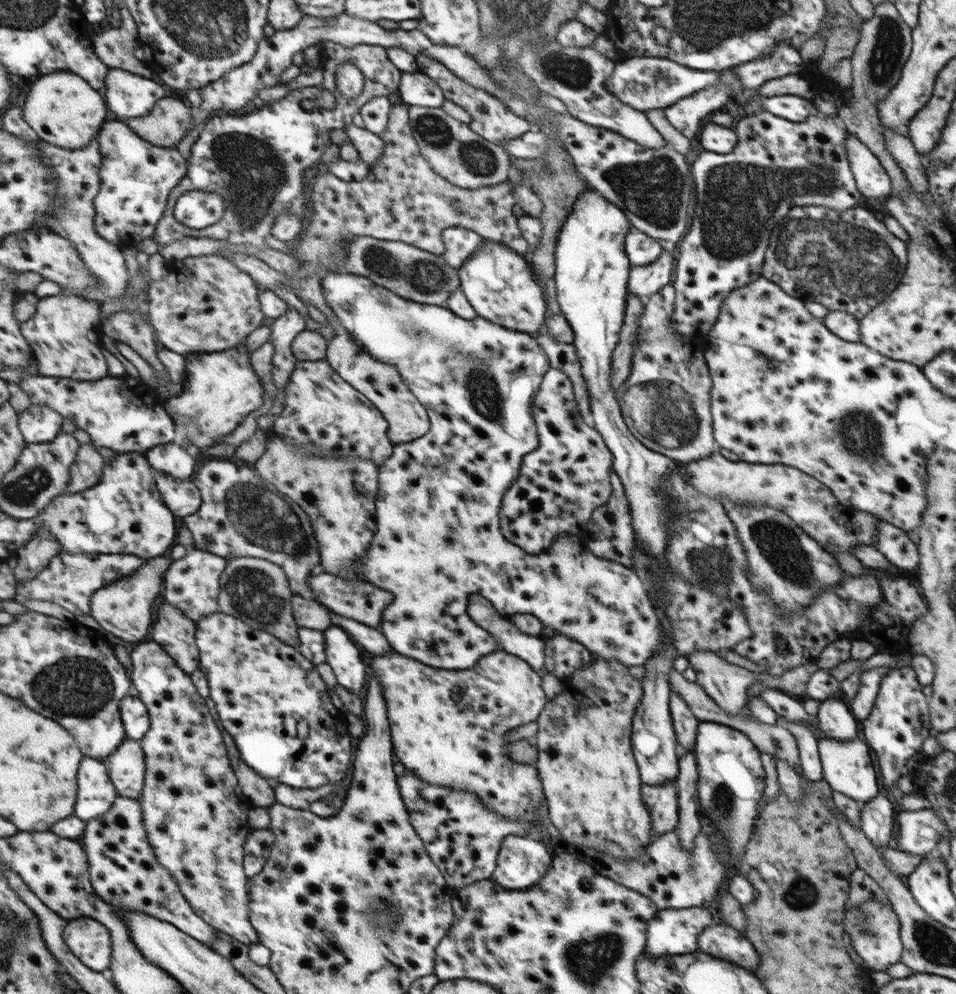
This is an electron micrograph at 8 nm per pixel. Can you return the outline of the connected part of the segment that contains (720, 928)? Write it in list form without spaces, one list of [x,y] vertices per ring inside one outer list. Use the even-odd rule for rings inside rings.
[[[721,922],[706,927],[698,939],[698,950],[734,963],[754,973],[760,962],[760,954],[756,952],[752,942],[742,932]]]

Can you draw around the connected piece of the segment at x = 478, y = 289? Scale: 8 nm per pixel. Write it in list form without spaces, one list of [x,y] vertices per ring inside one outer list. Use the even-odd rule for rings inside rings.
[[[485,238],[485,244],[458,269],[461,277],[461,292],[469,303],[478,310],[478,316],[494,320],[504,328],[514,328],[516,332],[536,332],[546,320],[546,302],[540,286],[532,276],[532,266],[504,244]]]

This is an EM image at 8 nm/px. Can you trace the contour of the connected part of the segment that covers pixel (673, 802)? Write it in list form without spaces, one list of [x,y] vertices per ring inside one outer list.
[[[677,780],[666,784],[644,784],[644,800],[650,810],[653,821],[652,836],[654,839],[662,834],[674,831],[681,820],[680,797],[676,788]]]

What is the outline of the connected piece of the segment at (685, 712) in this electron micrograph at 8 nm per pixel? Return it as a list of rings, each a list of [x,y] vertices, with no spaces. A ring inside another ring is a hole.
[[[673,689],[670,693],[670,716],[672,716],[672,726],[678,740],[678,754],[681,756],[693,748],[700,721],[692,714],[684,698],[678,696]]]

